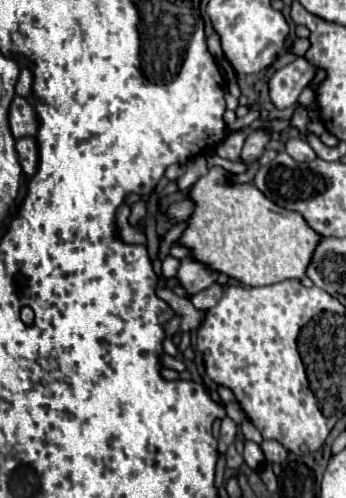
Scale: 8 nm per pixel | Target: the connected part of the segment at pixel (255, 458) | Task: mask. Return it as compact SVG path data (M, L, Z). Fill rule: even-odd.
M251 440L245 442L243 458L245 458L245 464L247 464L249 468L253 468L253 470L259 470L259 468L263 466L263 460L265 460L259 444L255 444L255 442L251 442Z

